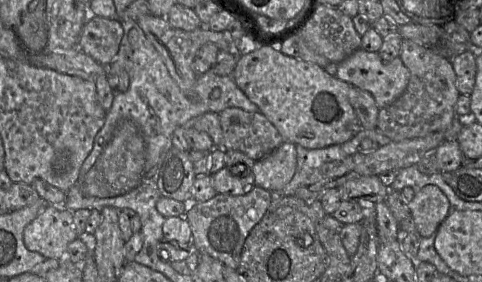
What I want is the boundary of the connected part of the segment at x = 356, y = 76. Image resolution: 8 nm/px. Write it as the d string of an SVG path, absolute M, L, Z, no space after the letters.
M360 48L338 63L336 77L353 87L371 93L378 108L381 109L392 104L403 94L410 80L410 72L400 57L385 61L378 52L368 52Z

